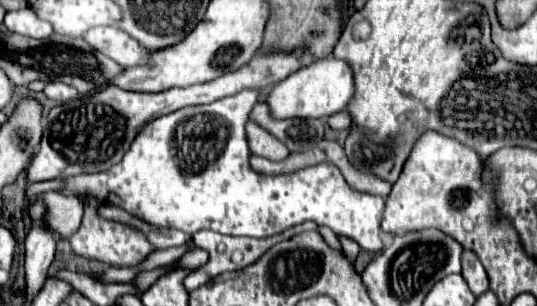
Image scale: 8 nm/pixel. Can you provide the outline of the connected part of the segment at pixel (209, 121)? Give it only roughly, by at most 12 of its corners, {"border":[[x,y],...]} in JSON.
{"border":[[244,89],[154,119],[62,179],[194,235],[304,221],[380,253],[384,197],[338,167],[250,169]]}

